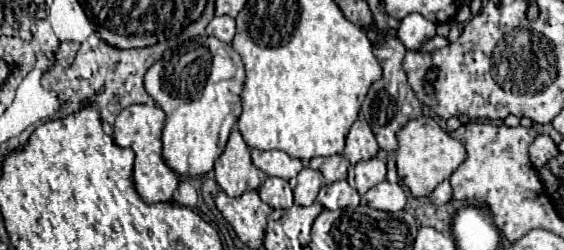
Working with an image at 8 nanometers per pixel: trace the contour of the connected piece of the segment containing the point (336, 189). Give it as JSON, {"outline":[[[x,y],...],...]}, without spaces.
{"outline":[[[340,180],[334,184],[322,186],[316,202],[320,202],[328,210],[340,210],[340,208],[348,208],[348,206],[358,206],[360,194],[354,188],[350,188],[346,180]]]}

